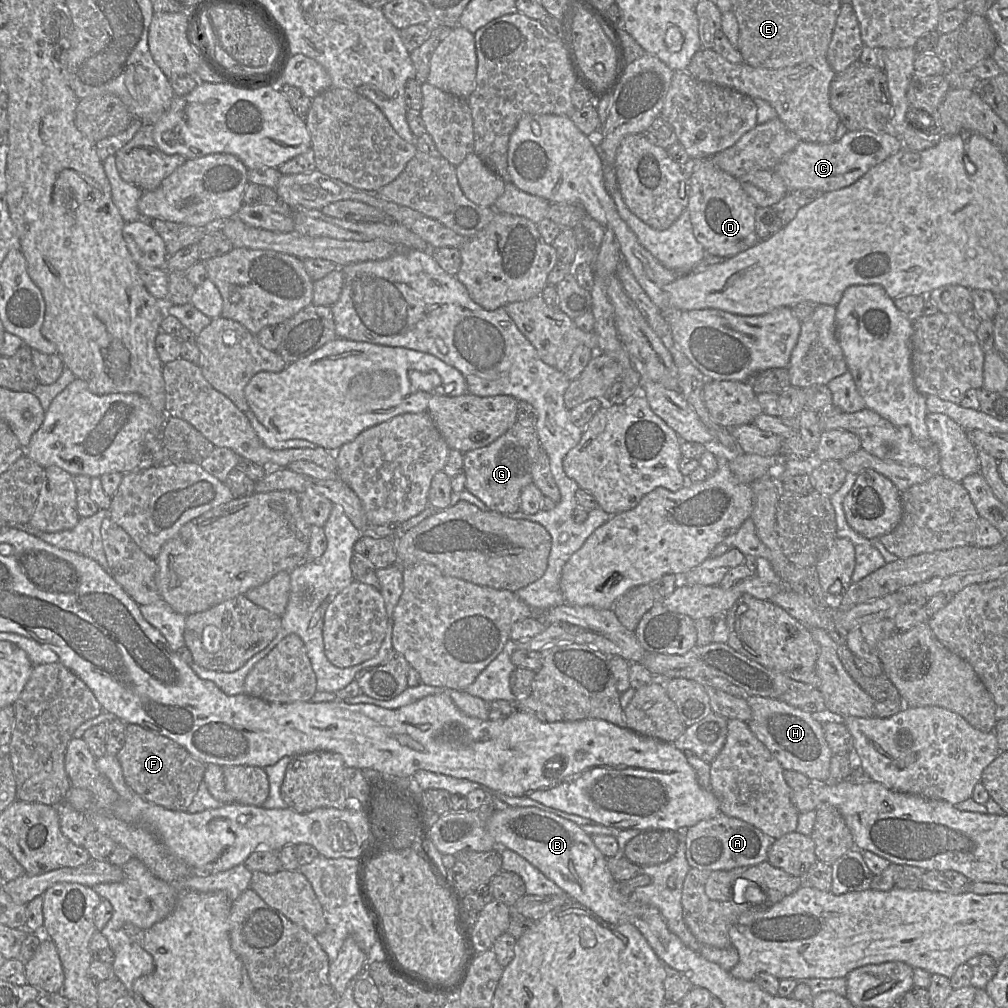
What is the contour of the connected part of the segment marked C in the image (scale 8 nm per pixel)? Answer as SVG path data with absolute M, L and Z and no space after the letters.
M869 130L847 131L839 140L829 144L801 141L774 167L789 193L812 188L821 193L832 192L857 182L871 168L903 148L903 143L888 133Z

